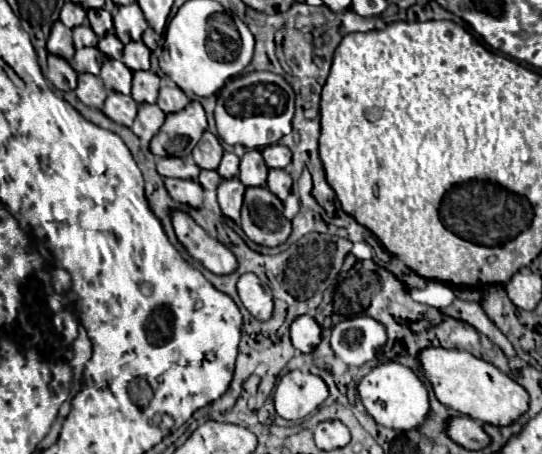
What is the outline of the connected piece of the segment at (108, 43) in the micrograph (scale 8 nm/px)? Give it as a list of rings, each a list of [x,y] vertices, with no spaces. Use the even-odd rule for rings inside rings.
[[[105,34],[101,40],[99,40],[99,46],[97,46],[103,54],[107,54],[109,58],[115,58],[119,60],[121,58],[121,52],[123,52],[123,44],[121,40],[115,36],[115,34]]]

